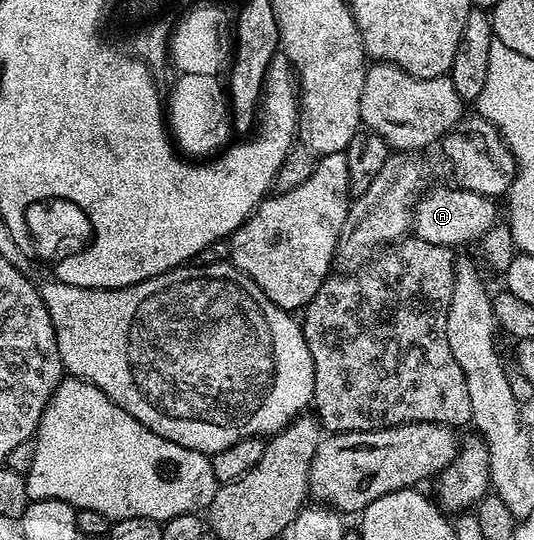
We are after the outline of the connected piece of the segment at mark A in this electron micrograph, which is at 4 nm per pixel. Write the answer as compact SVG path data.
M462 187L454 188L428 188L420 196L409 217L409 225L414 236L421 238L425 243L456 247L455 245L467 245L470 241L479 243L483 236L497 225L497 219L495 219L496 202L492 198Z

